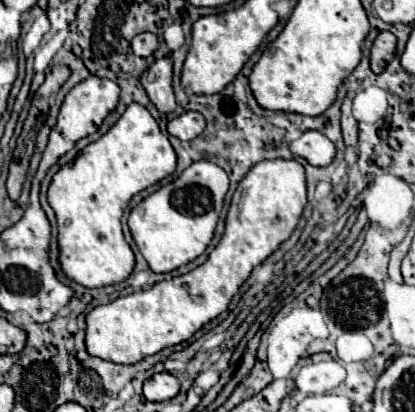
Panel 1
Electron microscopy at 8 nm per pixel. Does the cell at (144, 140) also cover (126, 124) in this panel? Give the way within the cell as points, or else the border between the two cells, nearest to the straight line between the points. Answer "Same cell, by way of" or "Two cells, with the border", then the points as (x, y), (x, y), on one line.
Same cell, by way of (129, 136)

